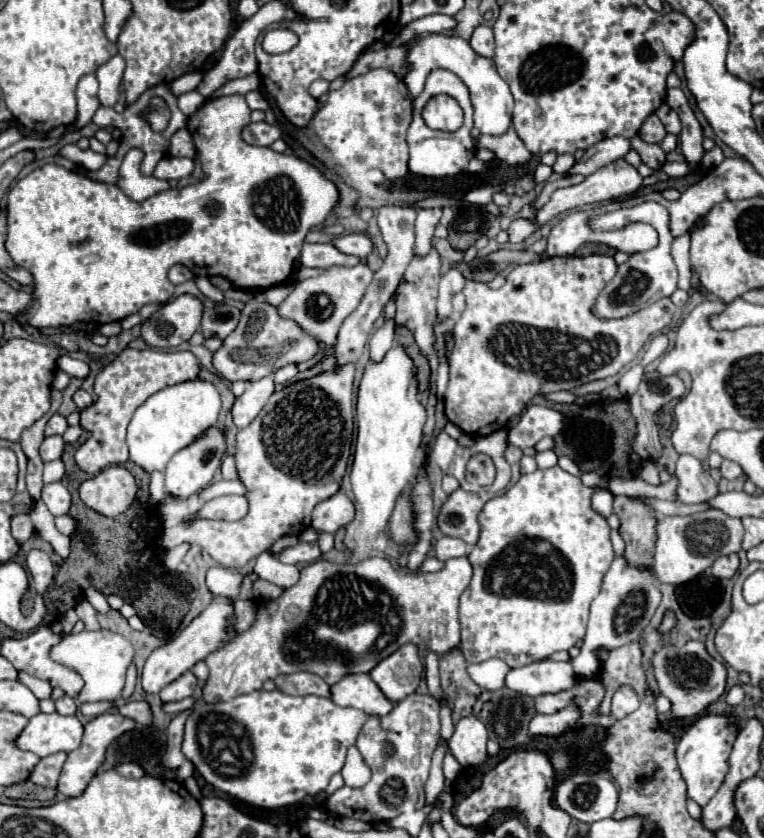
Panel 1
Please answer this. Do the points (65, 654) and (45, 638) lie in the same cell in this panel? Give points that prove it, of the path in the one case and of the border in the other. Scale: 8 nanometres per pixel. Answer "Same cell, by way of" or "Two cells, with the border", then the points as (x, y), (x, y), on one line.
Two cells, with the border (62, 635), (62, 640), (50, 650), (49, 655), (52, 660), (72, 668), (84, 679), (84, 688), (82, 688), (77, 699)

